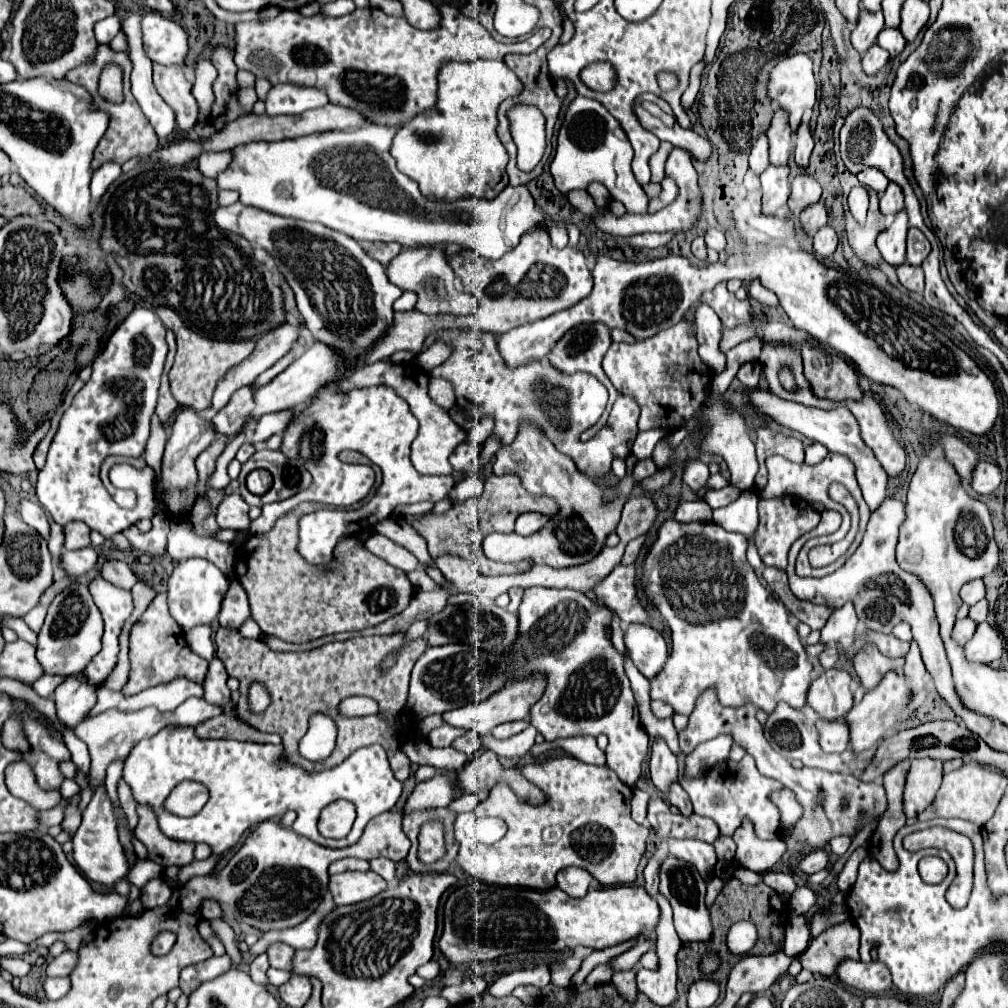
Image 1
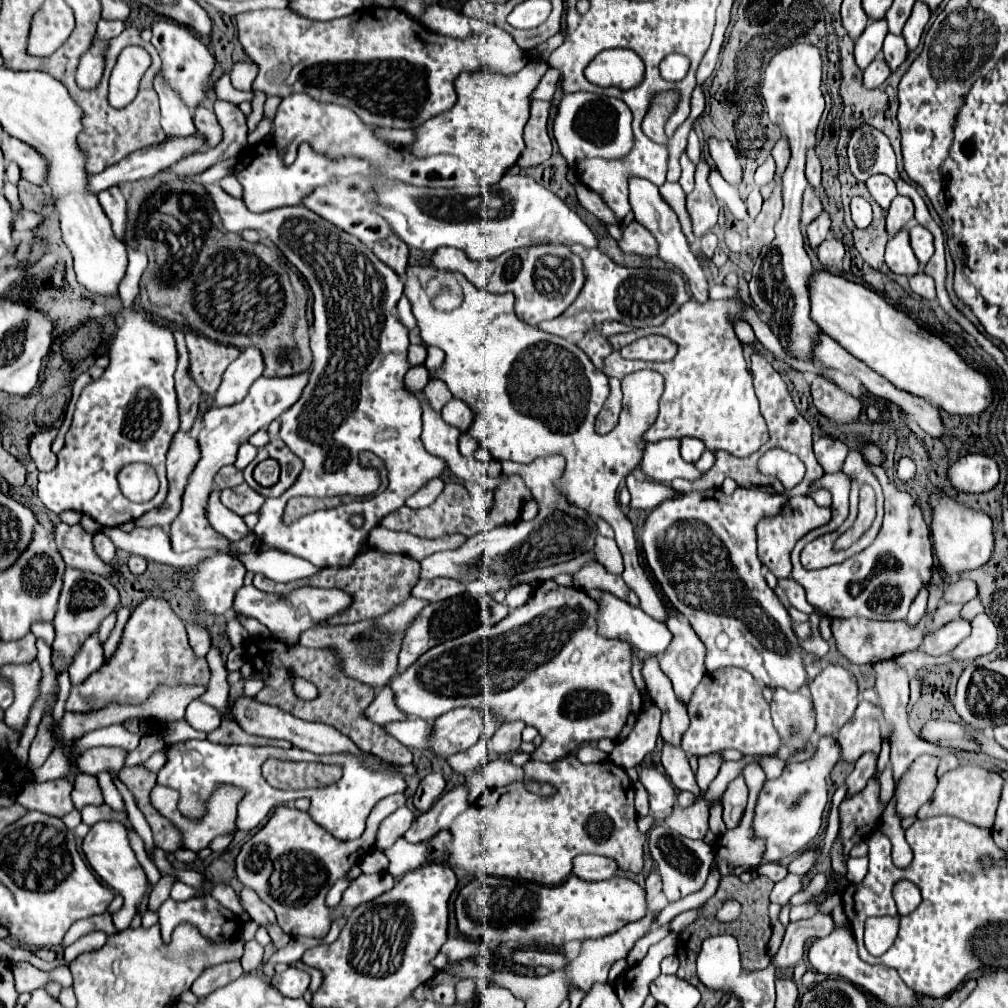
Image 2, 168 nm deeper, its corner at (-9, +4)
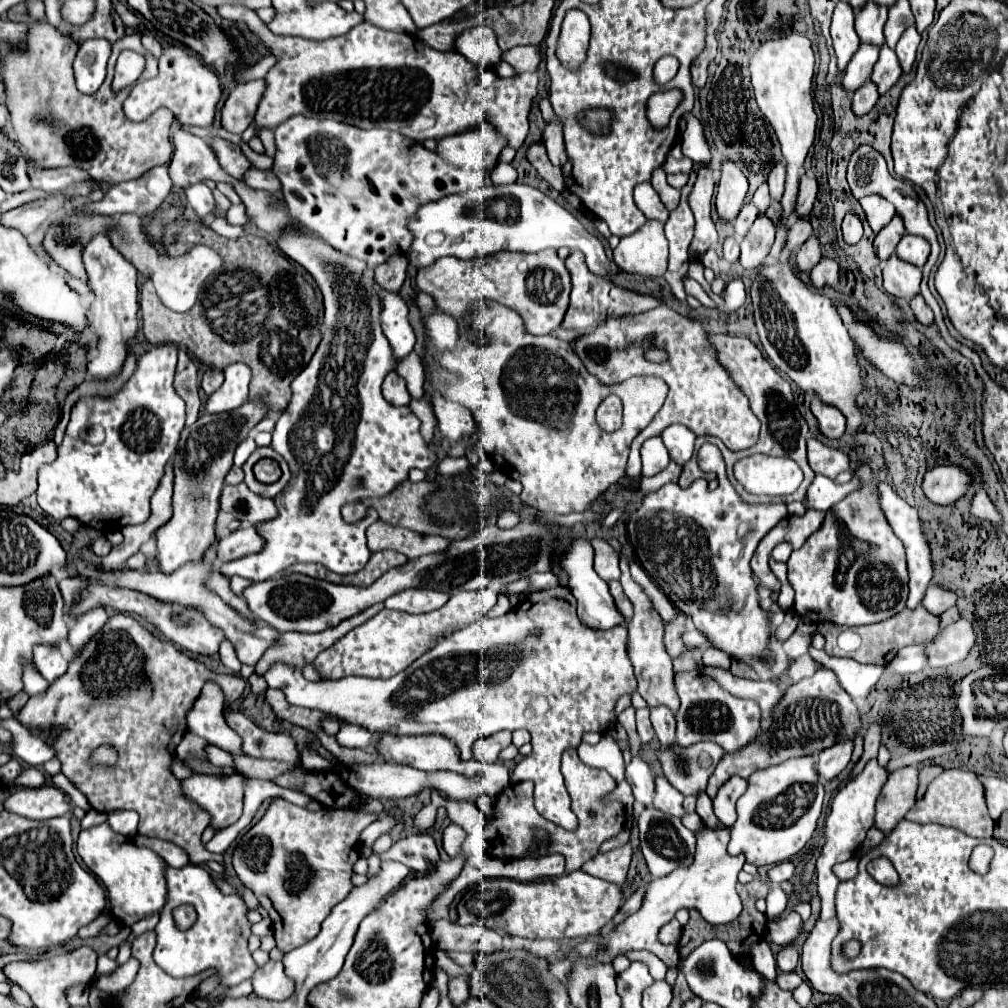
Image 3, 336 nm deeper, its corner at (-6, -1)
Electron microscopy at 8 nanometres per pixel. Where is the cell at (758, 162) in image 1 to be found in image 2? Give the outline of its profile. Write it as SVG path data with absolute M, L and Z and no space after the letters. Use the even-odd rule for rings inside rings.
M769 158L763 166L757 168L757 172L755 172L755 180L763 186L763 184L767 184L767 182L773 180L773 174L775 174L775 164L773 164L773 160Z

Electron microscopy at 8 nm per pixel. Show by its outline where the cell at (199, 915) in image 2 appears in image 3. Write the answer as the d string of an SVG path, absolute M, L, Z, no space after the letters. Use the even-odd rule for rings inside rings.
M184 865L182 869L166 867L164 877L168 883L168 899L160 913L160 923L156 925L158 943L154 949L154 961L172 977L190 977L208 967L216 967L222 977L222 985L238 985L252 977L258 965L248 951L250 923L246 919L248 907L238 895L222 895L212 883L206 869L198 865ZM178 905L192 905L198 913L196 923L188 931L180 931L174 925L172 909Z

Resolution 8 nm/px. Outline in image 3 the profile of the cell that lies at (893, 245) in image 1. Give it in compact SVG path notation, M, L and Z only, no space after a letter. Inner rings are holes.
M892 255L884 263L884 289L902 299L912 299L920 293L920 279L922 271L916 265L902 261L898 255Z

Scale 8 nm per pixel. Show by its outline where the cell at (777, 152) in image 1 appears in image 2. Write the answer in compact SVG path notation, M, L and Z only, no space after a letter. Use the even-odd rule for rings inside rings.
M785 138L775 144L775 148L773 148L773 160L777 164L777 174L781 176L785 172L785 168L787 168L787 162L789 162L789 144L787 144Z

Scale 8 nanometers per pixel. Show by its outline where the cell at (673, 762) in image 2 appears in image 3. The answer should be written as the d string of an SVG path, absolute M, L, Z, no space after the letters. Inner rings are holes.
M654 707L650 711L652 711L650 719L652 719L652 725L654 725L656 737L658 737L660 745L664 749L668 749L674 743L674 739L676 739L676 733L674 733L674 715L666 707Z

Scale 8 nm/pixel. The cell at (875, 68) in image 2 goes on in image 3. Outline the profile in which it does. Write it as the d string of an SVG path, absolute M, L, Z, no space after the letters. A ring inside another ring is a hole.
M868 79L866 85L854 91L852 95L852 111L856 115L866 115L878 101L878 89L874 89L874 83Z

